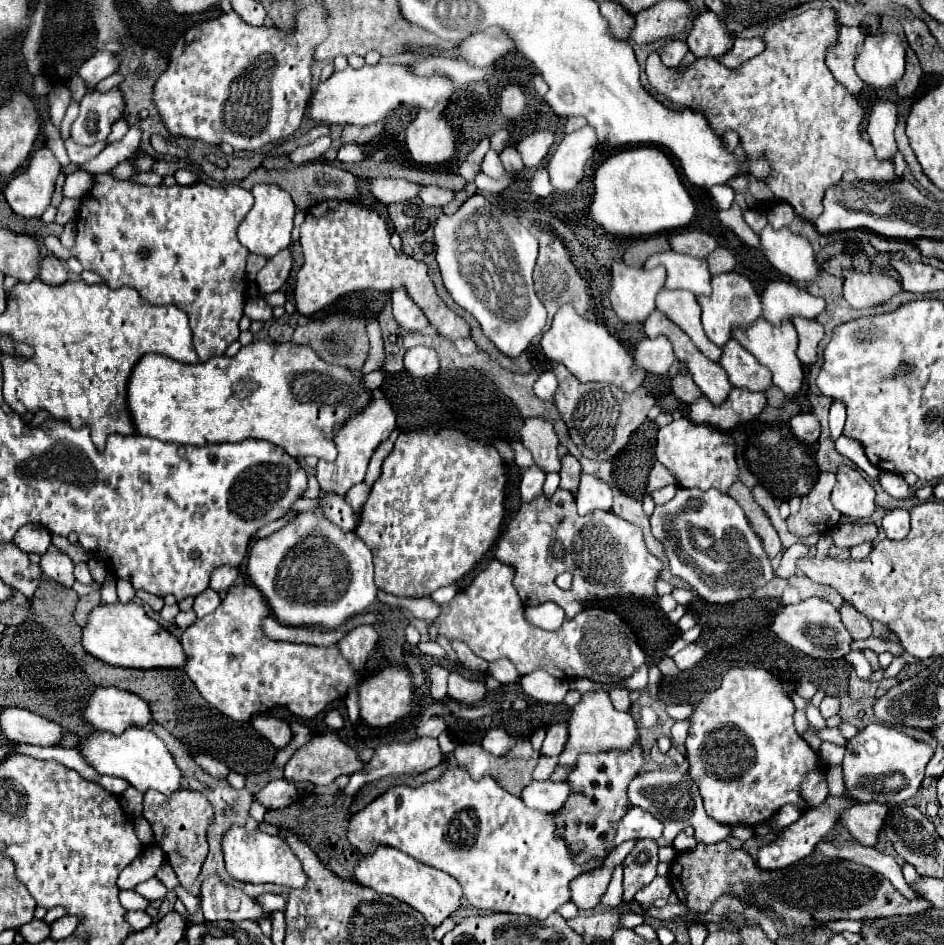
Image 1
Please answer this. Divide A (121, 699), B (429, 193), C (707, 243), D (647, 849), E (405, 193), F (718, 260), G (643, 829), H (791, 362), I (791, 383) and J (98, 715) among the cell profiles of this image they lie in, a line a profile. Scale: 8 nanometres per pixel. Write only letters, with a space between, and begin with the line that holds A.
A J
B
C
D
E
F
G
H I

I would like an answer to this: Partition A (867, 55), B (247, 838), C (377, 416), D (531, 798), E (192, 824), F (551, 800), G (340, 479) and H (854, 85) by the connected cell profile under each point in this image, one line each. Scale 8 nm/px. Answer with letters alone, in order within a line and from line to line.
A
B
C G
D F
E
H

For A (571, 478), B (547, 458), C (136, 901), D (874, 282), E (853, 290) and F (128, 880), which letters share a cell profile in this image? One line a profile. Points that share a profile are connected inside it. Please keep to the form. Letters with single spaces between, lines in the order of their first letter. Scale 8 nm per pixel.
A
B
C
D E
F

